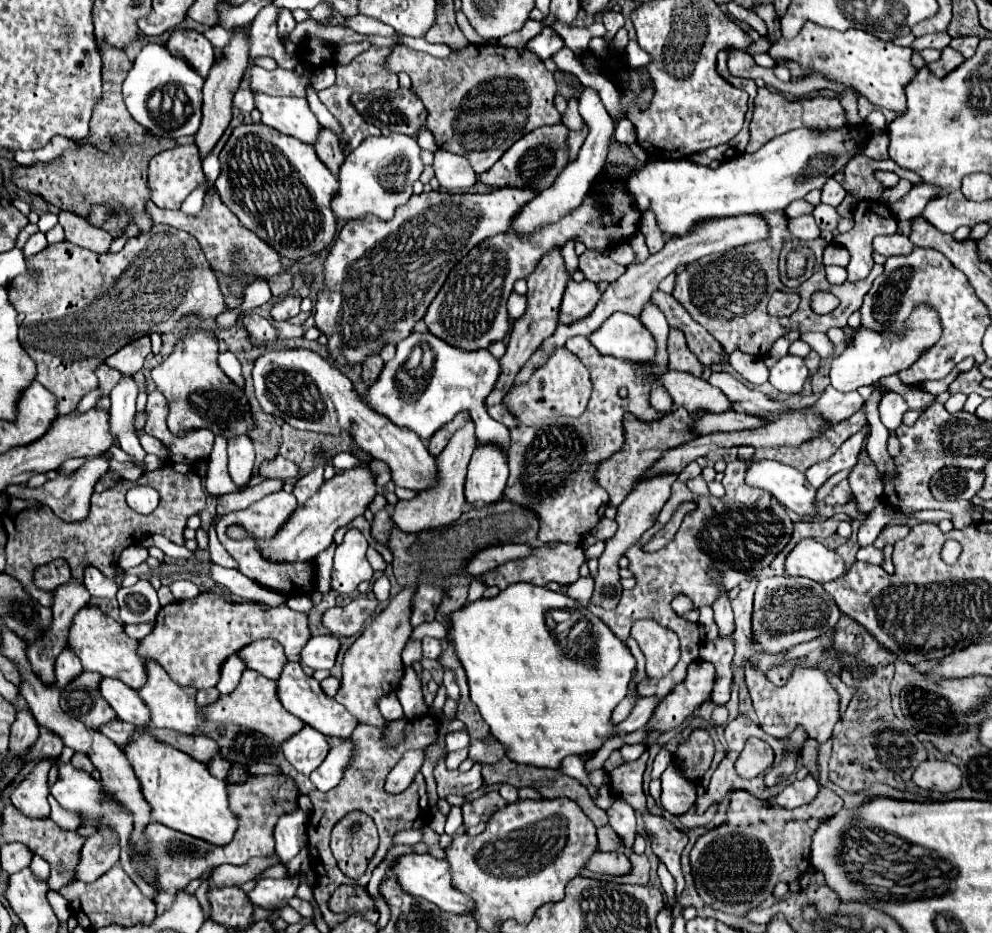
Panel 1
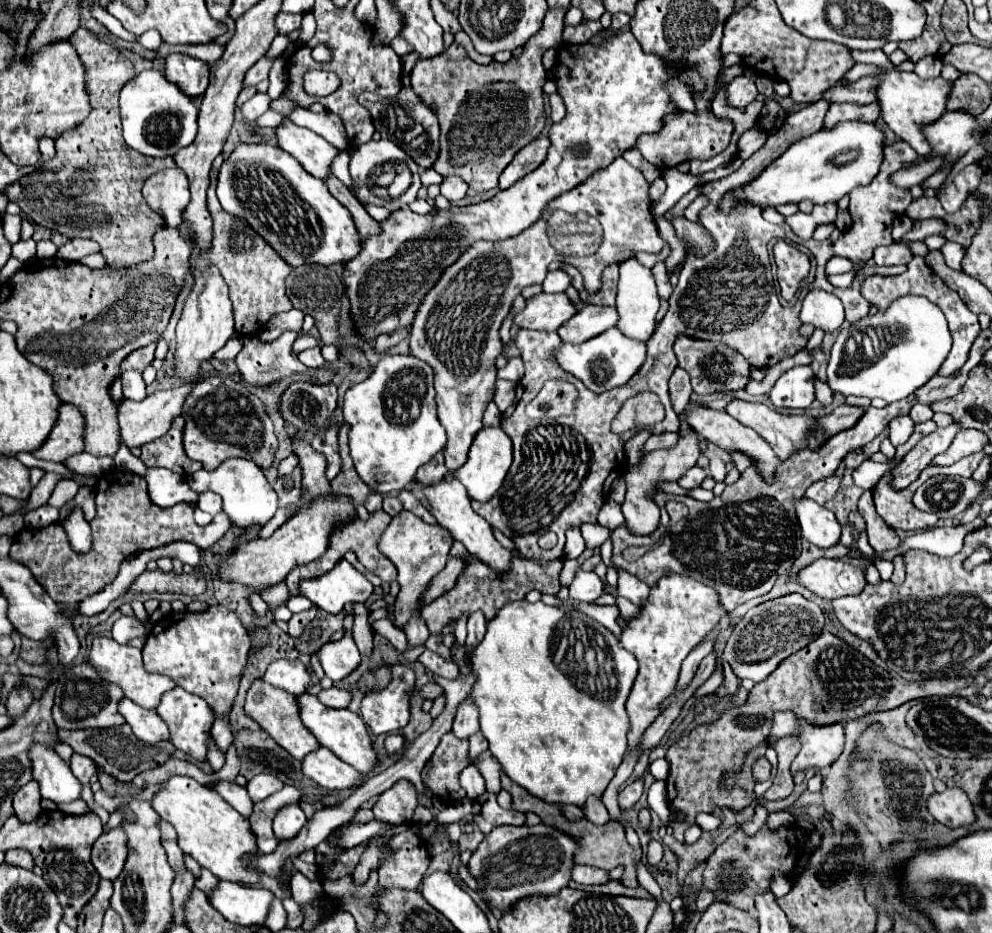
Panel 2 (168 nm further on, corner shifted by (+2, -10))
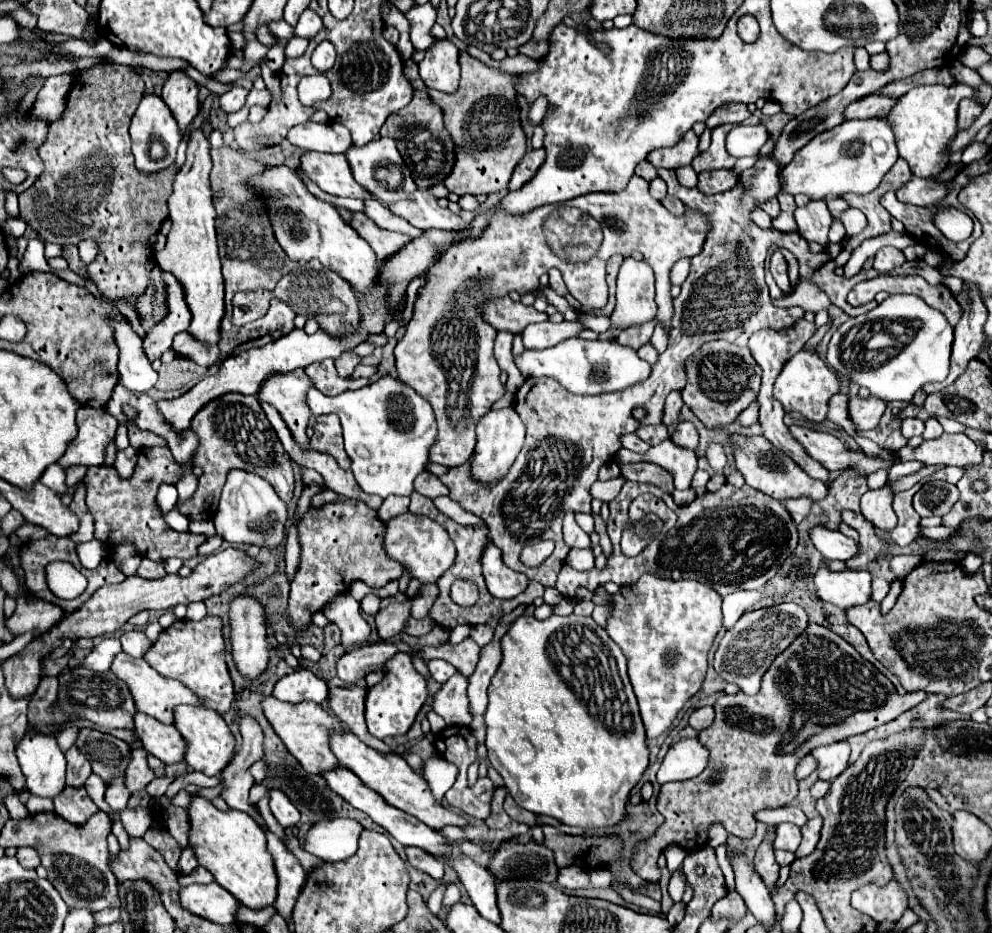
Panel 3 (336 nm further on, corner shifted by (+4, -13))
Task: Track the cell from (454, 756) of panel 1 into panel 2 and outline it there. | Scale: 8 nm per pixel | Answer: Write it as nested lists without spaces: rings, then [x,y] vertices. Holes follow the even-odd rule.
[[[481,732],[473,734],[473,736],[469,738],[469,754],[467,754],[469,764],[471,764],[471,762],[475,762],[475,760],[477,760],[477,756],[479,756],[479,754],[483,754],[485,750],[487,750],[487,740],[485,740],[485,736],[481,736]]]

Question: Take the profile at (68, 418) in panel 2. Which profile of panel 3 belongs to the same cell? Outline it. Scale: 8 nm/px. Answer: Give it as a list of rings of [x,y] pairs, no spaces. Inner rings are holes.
[[[85,405],[77,411],[77,427],[79,435],[59,463],[65,467],[105,465],[105,449],[111,441],[115,441],[113,415],[107,409],[93,409]]]

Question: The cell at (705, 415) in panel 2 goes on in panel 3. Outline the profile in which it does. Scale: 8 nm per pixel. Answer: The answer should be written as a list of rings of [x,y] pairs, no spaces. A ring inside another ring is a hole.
[[[731,437],[731,441],[737,445],[735,449],[735,463],[737,469],[743,473],[745,483],[757,491],[763,491],[771,495],[773,499],[797,499],[797,497],[809,497],[811,501],[821,501],[827,497],[827,485],[823,481],[811,479],[791,457],[787,457],[783,451],[779,451],[773,443],[769,443],[763,437]]]

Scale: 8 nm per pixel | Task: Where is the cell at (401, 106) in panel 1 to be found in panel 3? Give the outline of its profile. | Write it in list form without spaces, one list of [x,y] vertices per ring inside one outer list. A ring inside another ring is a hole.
[[[411,59],[405,61],[405,71],[409,71],[409,79],[411,83],[415,83],[413,101],[403,107],[403,111],[389,115],[387,123],[381,127],[381,137],[393,137],[399,143],[399,153],[405,159],[405,165],[409,167],[415,185],[419,189],[429,189],[437,183],[443,183],[443,179],[451,173],[455,165],[455,143],[443,125],[441,107],[431,101],[427,87],[423,87],[423,81],[419,79],[417,63]]]

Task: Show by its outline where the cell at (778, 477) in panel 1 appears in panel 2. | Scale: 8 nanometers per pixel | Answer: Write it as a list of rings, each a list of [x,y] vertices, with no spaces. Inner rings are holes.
[[[803,496],[795,500],[795,512],[797,512],[799,526],[803,530],[803,536],[809,542],[821,548],[829,548],[837,544],[841,534],[841,524],[835,520],[835,514],[831,510]]]

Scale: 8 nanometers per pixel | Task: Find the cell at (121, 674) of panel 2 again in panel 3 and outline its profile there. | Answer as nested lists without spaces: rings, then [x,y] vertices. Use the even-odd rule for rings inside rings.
[[[119,653],[115,657],[115,663],[111,665],[111,671],[129,685],[129,689],[133,693],[133,699],[135,699],[135,705],[137,705],[137,709],[141,713],[147,713],[147,715],[151,715],[151,717],[155,717],[155,719],[159,719],[159,721],[163,721],[167,725],[173,725],[173,709],[177,705],[181,705],[181,703],[185,703],[185,705],[201,705],[201,699],[191,689],[187,689],[183,683],[179,683],[175,679],[167,679],[167,677],[159,675],[143,659],[135,659],[135,657],[127,655],[127,653]]]

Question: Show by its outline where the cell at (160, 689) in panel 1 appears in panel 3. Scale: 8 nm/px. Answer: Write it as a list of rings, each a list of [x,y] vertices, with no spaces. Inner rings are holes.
[[[179,705],[175,709],[175,727],[187,741],[187,765],[191,765],[195,771],[201,771],[213,777],[213,775],[219,775],[227,767],[227,763],[233,759],[235,737],[217,711],[207,707]]]

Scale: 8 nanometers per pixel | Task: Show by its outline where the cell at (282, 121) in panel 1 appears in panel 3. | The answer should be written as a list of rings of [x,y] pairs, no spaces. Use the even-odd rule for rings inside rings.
[[[305,153],[301,157],[301,169],[329,195],[375,199],[365,187],[361,187],[351,173],[345,155],[331,153]]]

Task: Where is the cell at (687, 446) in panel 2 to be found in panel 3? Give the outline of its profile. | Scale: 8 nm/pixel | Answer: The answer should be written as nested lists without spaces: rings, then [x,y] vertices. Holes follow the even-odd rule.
[[[681,421],[675,429],[675,433],[671,435],[671,439],[675,439],[675,443],[679,443],[679,447],[687,447],[687,449],[697,449],[697,445],[699,445],[699,433],[691,421]]]

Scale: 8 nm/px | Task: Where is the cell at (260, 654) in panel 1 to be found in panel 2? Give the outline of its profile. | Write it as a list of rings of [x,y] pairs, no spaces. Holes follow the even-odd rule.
[[[275,660],[273,664],[269,664],[263,680],[289,694],[297,694],[307,690],[311,676],[301,660]]]

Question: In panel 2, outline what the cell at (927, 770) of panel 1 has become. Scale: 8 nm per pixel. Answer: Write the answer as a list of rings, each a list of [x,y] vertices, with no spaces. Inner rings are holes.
[[[957,786],[945,788],[943,792],[933,792],[927,798],[927,808],[935,820],[939,820],[949,828],[965,826],[973,822],[971,800]]]

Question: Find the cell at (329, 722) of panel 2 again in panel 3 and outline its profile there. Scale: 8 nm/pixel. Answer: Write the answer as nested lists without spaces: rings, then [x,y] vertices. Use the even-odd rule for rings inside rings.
[[[343,731],[343,735],[333,735],[331,737],[331,749],[335,753],[335,757],[341,761],[343,767],[347,767],[349,771],[353,771],[367,787],[371,787],[373,791],[377,791],[389,805],[417,817],[419,821],[423,821],[425,825],[429,825],[431,829],[443,829],[447,825],[455,825],[455,827],[467,827],[467,819],[457,815],[455,811],[447,809],[445,805],[439,805],[435,803],[433,795],[431,795],[431,789],[427,785],[427,781],[415,773],[407,761],[401,757],[401,755],[383,755],[383,753],[377,753],[375,749],[371,749],[369,745],[365,745],[357,735],[353,735],[351,731]]]

